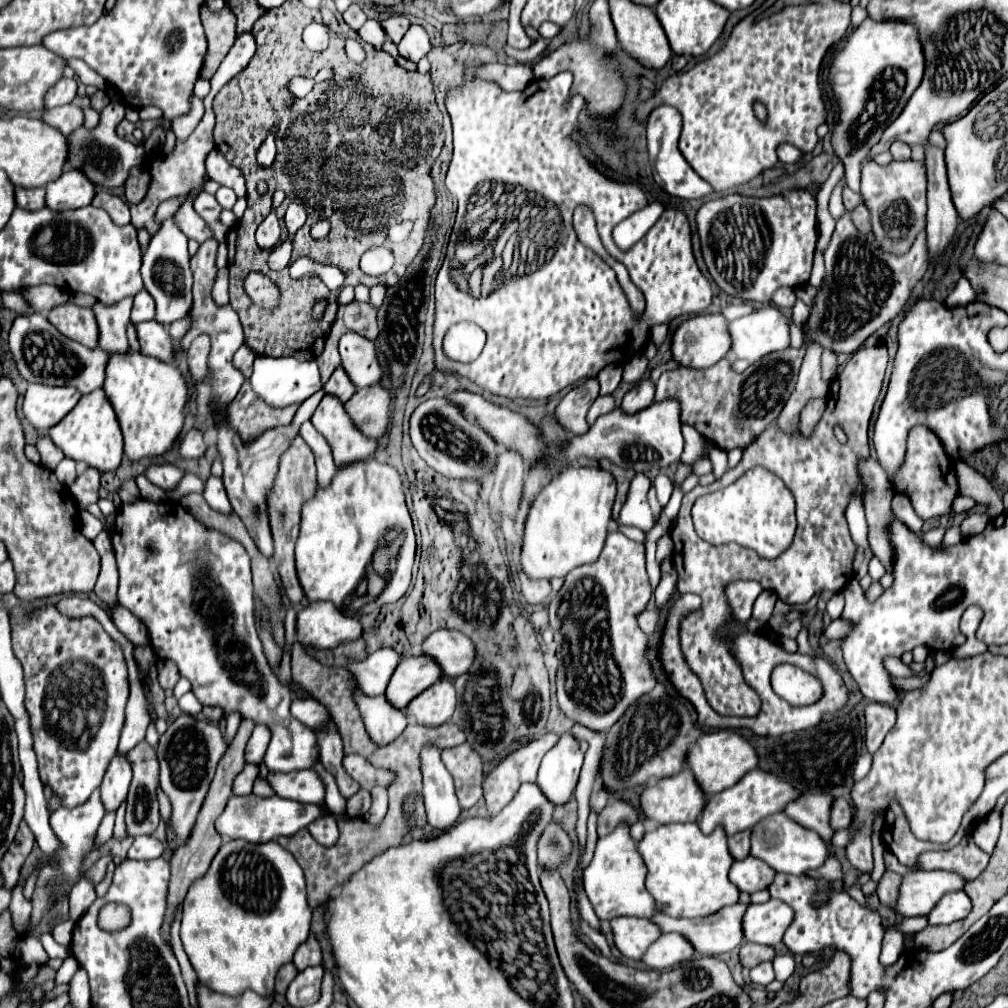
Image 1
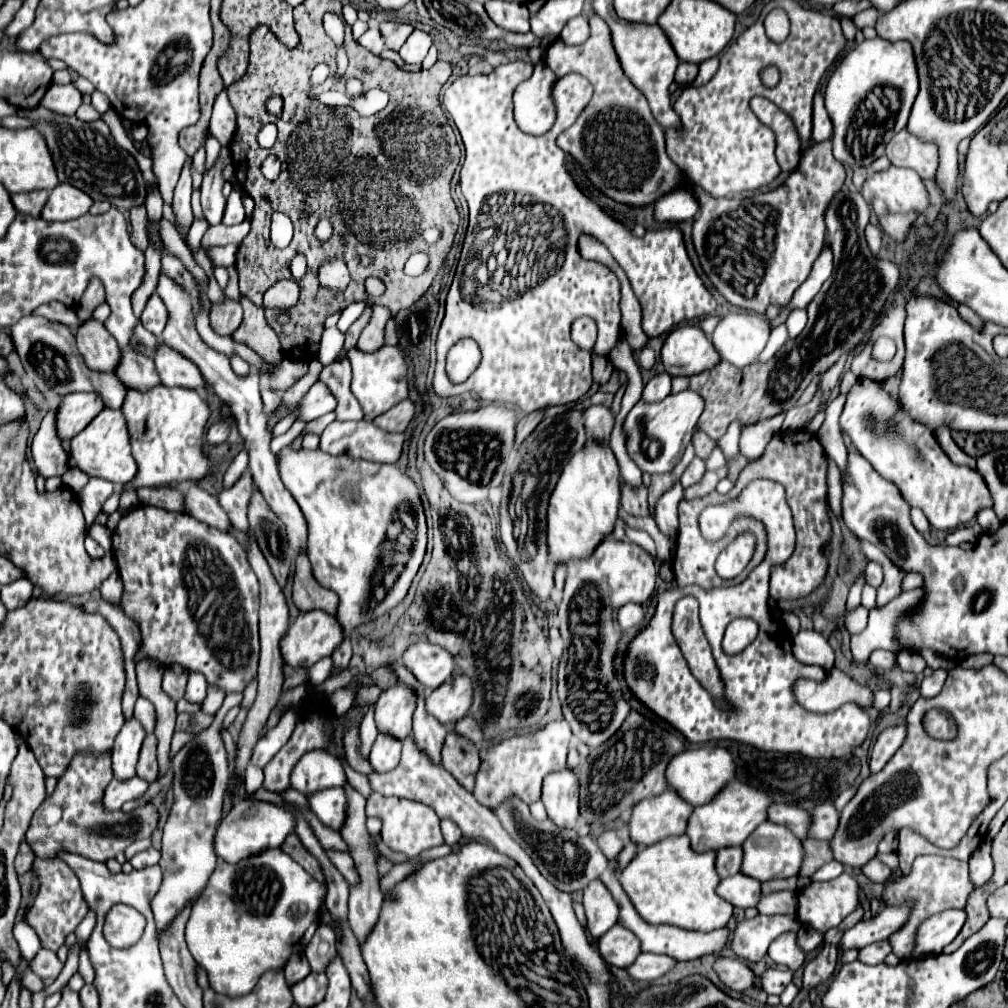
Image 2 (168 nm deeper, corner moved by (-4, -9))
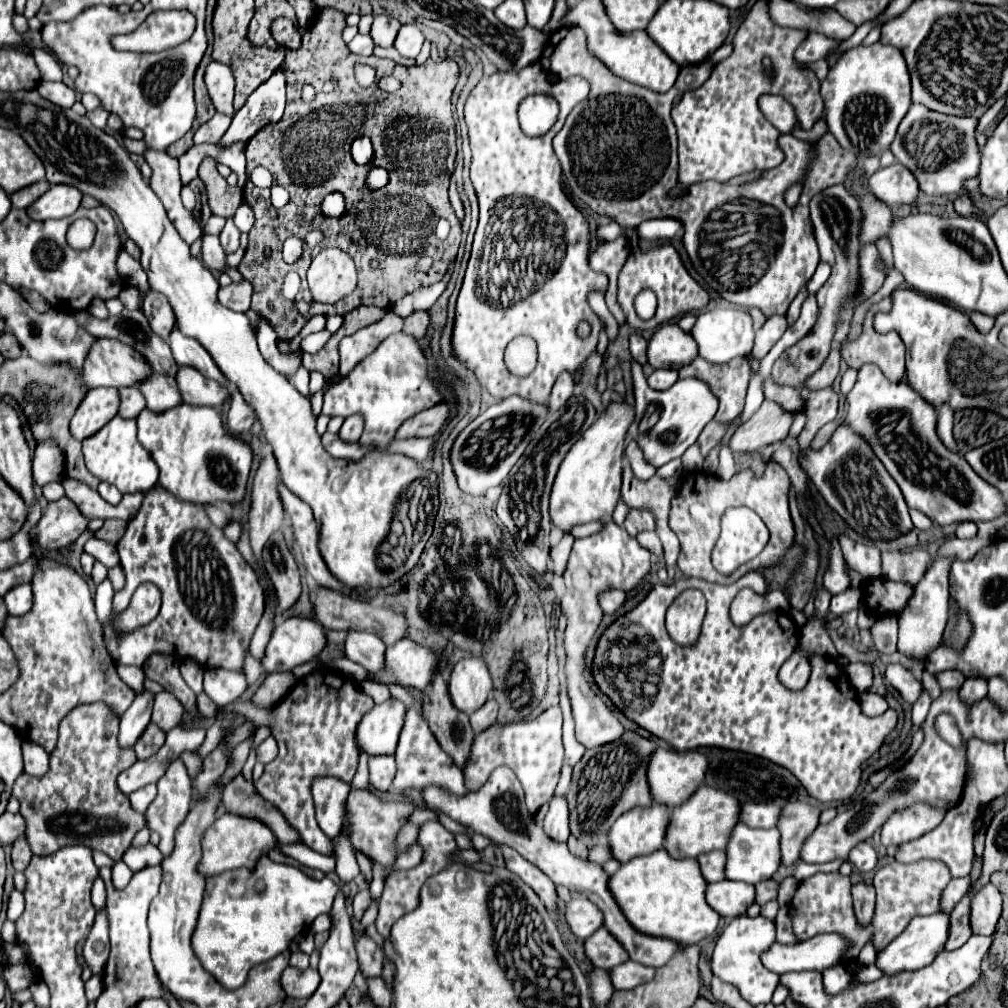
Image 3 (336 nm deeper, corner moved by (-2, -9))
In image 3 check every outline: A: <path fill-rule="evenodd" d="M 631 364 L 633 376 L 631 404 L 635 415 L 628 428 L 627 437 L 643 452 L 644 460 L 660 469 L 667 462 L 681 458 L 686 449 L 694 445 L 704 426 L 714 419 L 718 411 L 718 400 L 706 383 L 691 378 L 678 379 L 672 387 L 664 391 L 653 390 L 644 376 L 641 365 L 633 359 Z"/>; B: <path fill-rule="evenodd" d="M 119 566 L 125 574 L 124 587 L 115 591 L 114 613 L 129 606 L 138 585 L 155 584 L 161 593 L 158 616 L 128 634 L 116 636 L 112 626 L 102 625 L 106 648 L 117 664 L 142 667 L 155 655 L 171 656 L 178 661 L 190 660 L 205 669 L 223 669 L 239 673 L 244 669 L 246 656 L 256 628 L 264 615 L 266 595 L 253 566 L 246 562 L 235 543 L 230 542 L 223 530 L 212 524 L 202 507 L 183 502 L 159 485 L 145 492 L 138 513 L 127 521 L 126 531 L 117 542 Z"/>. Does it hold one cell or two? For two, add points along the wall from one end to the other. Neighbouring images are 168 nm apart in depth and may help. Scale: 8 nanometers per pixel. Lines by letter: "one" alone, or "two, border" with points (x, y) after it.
A: one
B: one

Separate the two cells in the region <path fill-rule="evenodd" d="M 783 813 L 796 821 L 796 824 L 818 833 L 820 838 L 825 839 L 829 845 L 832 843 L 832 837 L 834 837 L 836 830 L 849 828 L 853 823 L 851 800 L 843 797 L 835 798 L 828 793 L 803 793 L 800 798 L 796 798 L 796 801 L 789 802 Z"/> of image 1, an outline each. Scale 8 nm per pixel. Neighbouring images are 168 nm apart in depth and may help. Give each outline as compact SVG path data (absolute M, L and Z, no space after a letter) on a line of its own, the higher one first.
M803 793L796 801L789 802L783 813L796 824L818 833L830 845L836 833L830 821L834 800L835 797L828 793Z
M835 798L830 816L831 825L835 830L846 829L853 823L853 804L847 798Z

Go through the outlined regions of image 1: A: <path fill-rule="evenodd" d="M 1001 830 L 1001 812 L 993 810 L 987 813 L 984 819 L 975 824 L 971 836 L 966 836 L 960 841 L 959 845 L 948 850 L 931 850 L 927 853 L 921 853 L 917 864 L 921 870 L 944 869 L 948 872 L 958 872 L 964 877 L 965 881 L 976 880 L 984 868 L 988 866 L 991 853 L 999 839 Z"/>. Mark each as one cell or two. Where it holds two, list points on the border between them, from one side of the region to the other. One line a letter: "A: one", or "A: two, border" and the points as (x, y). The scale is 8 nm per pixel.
A: two, border (971, 836), (976, 844), (990, 854)

